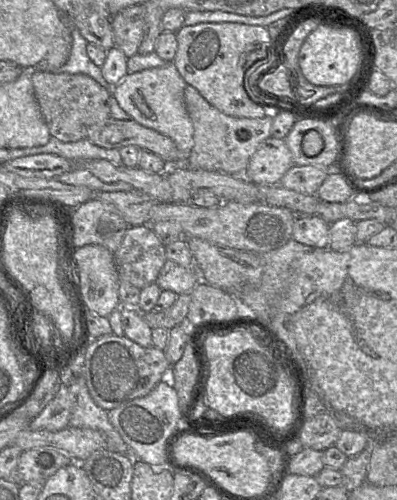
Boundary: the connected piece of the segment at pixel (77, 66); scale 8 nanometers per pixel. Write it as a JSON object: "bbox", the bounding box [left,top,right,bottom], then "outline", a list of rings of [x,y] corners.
{"bbox":[52,26,113,95],"outline":[[[71,26],[72,48],[67,62],[56,72],[52,73],[69,73],[85,74],[96,80],[101,86],[107,89],[112,95],[113,87],[103,77],[101,67],[96,66],[87,55],[86,47],[88,42],[80,34],[79,30]]]}

